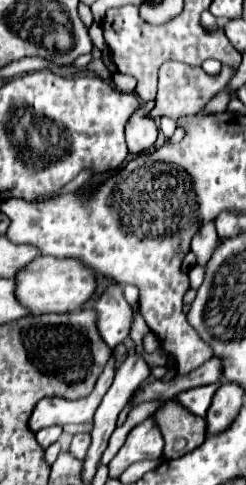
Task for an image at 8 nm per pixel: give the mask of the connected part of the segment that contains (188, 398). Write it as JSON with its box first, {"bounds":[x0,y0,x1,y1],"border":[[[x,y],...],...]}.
{"bounds":[173,382,219,416],"border":[[[219,382],[209,384],[209,386],[197,386],[197,388],[191,388],[187,392],[177,394],[173,400],[177,400],[183,408],[187,408],[193,414],[205,416],[205,412],[211,404],[211,396],[215,394],[217,388],[219,388]]]}

